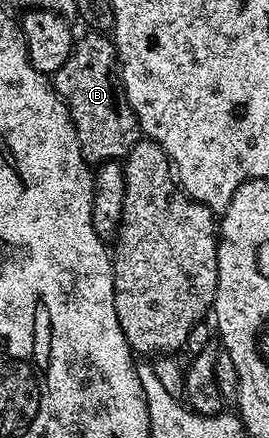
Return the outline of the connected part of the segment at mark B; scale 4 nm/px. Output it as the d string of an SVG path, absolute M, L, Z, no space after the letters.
M87 30L86 36L75 42L72 53L64 65L54 72L52 82L55 91L61 97L66 108L70 110L70 120L74 123L74 132L87 164L97 165L107 163L113 159L125 160L126 154L138 144L140 132L138 122L132 113L132 105L128 105L128 97L122 88L122 72L118 66L118 51L114 47L114 40L109 34L101 31Z

